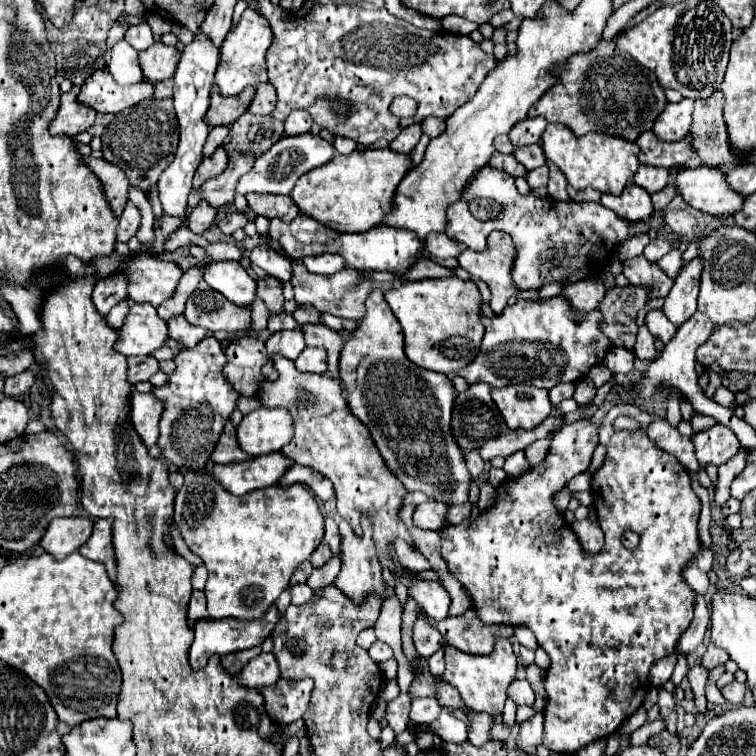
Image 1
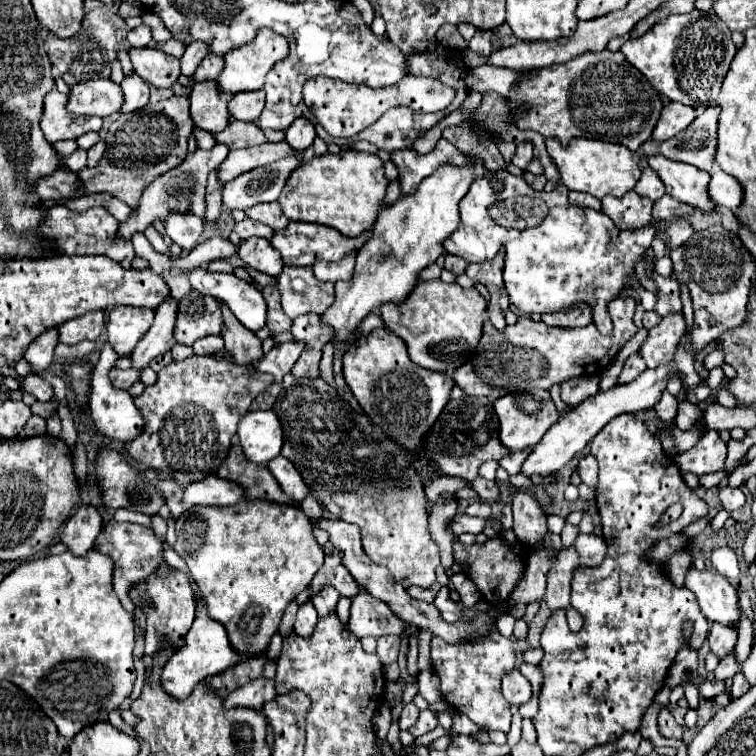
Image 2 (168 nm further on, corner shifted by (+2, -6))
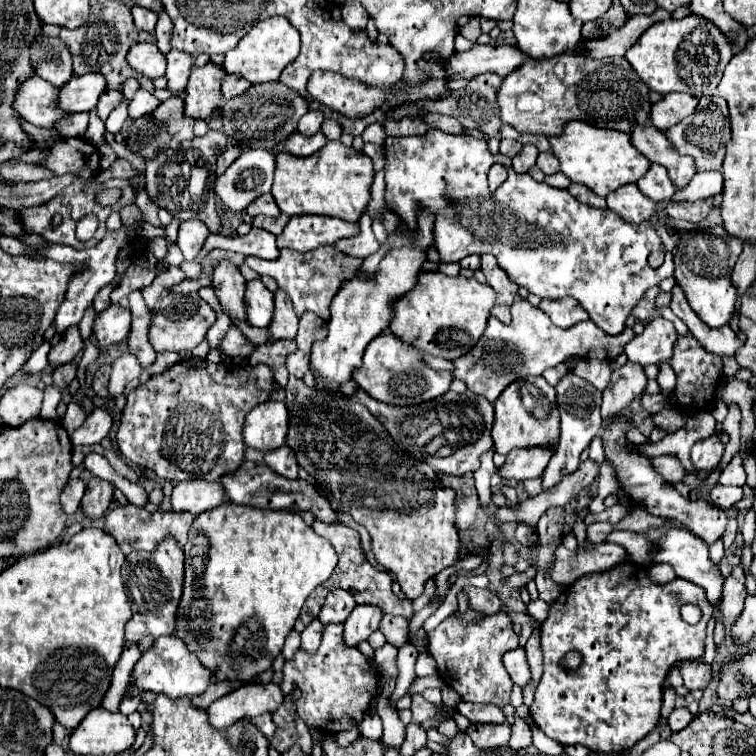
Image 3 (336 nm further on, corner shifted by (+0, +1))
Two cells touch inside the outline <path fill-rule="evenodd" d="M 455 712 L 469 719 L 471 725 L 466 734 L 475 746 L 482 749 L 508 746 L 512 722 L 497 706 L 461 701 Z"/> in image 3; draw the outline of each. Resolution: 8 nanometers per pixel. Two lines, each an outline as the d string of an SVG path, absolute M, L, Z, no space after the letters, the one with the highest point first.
M461 701L456 706L455 712L467 717L470 723L496 723L506 721L504 712L493 705L483 705L483 703L470 703Z
M507 719L500 724L496 723L476 723L467 728L468 734L475 746L482 749L493 749L508 746L511 736L512 722Z

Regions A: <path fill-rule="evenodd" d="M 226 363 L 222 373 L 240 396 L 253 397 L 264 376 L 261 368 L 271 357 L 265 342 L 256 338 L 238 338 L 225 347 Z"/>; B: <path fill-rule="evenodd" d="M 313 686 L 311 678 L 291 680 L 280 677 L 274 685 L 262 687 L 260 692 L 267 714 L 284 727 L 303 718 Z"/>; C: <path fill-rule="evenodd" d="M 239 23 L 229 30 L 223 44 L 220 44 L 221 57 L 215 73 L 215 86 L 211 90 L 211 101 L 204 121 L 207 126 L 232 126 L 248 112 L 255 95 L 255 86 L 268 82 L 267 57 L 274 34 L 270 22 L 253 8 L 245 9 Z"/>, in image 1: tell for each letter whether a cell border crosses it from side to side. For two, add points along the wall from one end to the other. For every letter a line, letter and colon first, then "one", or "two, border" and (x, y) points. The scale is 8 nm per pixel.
A: one
B: one
C: two, border (215, 84), (218, 91), (225, 96), (235, 96), (248, 85), (254, 86)

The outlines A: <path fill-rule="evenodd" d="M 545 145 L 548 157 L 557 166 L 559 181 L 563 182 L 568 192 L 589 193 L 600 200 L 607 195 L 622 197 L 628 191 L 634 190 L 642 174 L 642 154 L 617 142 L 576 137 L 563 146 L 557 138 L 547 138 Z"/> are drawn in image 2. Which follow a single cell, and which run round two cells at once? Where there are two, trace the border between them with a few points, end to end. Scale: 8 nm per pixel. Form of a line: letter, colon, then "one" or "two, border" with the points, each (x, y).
A: one

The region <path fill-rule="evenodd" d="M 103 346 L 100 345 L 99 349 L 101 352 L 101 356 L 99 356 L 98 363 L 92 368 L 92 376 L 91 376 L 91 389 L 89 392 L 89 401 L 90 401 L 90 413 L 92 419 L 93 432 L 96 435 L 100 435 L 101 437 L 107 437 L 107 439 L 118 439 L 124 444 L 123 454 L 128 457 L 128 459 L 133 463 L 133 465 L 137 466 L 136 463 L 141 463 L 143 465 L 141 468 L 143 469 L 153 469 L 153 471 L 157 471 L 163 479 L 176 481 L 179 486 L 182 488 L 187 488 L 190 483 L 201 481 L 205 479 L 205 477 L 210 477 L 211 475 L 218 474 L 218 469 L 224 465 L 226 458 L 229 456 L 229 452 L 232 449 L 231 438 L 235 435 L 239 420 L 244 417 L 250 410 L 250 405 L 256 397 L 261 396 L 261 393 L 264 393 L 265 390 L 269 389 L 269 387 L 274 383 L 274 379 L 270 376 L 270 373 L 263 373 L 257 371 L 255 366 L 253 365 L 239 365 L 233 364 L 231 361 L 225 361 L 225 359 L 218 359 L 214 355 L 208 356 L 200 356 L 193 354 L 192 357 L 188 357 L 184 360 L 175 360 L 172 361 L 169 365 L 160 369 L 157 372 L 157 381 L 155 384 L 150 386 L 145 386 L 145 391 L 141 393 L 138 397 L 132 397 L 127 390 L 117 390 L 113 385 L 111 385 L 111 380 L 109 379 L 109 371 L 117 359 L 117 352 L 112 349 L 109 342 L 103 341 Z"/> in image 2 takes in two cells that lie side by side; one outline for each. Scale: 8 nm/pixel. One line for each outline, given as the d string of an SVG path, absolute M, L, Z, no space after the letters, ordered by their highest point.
M103 341L103 346L99 349L101 356L99 356L98 363L92 368L91 389L89 392L90 413L92 419L93 432L101 437L107 439L118 439L123 444L128 444L128 441L135 439L143 431L144 421L141 411L137 410L135 406L134 397L132 397L127 390L117 390L111 385L109 379L109 371L117 359L117 352L112 349L109 342Z
M193 354L187 359L172 361L160 369L157 376L155 384L145 386L145 391L134 398L137 410L143 415L144 427L141 434L124 444L123 454L133 465L141 463L141 468L153 469L163 479L176 481L182 488L218 474L218 469L224 465L232 449L231 438L237 431L239 420L249 412L256 397L274 383L270 373L257 371L253 365L233 364L214 355Z

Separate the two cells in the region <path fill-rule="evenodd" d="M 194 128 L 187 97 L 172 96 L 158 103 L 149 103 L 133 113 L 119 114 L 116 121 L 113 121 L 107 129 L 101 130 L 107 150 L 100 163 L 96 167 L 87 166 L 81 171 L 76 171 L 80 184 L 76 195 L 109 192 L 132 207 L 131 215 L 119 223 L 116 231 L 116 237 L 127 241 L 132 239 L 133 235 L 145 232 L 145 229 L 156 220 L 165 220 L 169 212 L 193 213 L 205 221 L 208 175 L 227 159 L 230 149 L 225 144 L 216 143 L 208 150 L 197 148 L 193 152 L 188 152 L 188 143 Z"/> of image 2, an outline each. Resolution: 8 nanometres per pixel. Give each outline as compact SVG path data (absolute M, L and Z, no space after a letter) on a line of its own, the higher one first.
M172 96L158 103L149 103L133 113L119 114L116 121L101 130L107 150L100 163L96 167L87 166L76 171L80 184L76 195L109 192L134 208L140 201L143 189L151 181L183 163L194 128L187 97Z
M216 143L208 150L197 148L193 152L188 152L183 163L169 169L169 172L162 173L143 189L140 201L132 208L131 215L119 223L116 237L129 241L133 235L145 232L145 229L156 220L165 220L169 212L193 213L205 221L208 175L227 159L229 151L227 145Z

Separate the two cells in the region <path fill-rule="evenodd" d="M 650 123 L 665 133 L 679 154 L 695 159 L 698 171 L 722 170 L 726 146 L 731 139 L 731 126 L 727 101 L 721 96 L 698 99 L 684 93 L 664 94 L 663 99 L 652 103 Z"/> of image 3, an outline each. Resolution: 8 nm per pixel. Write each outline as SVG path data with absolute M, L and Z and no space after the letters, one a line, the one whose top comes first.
M684 93L664 94L663 99L652 103L650 123L661 132L690 116L697 109L698 98Z
M707 96L698 99L697 109L690 116L681 120L664 132L671 145L681 155L695 159L698 171L720 171L726 154L726 146L731 139L731 126L727 101L721 96Z

